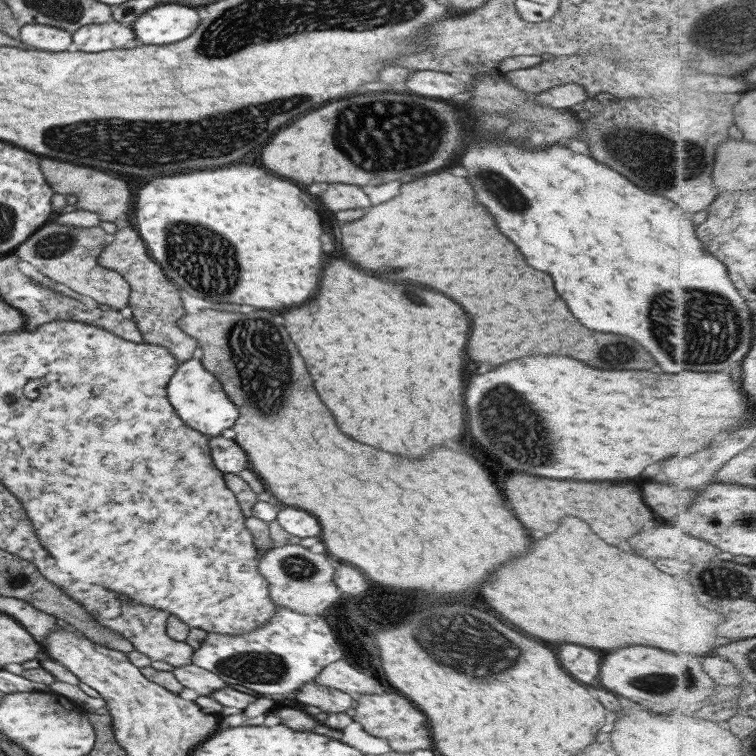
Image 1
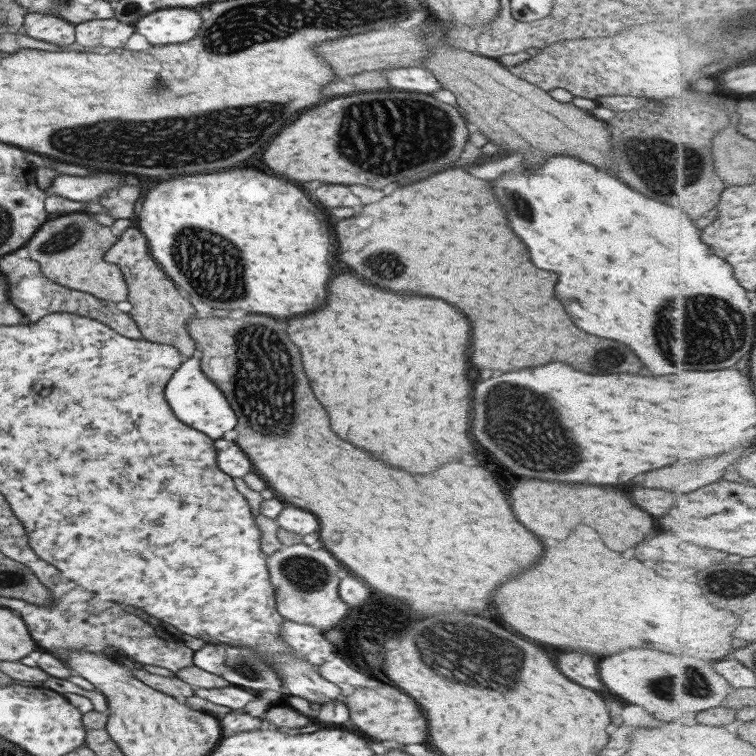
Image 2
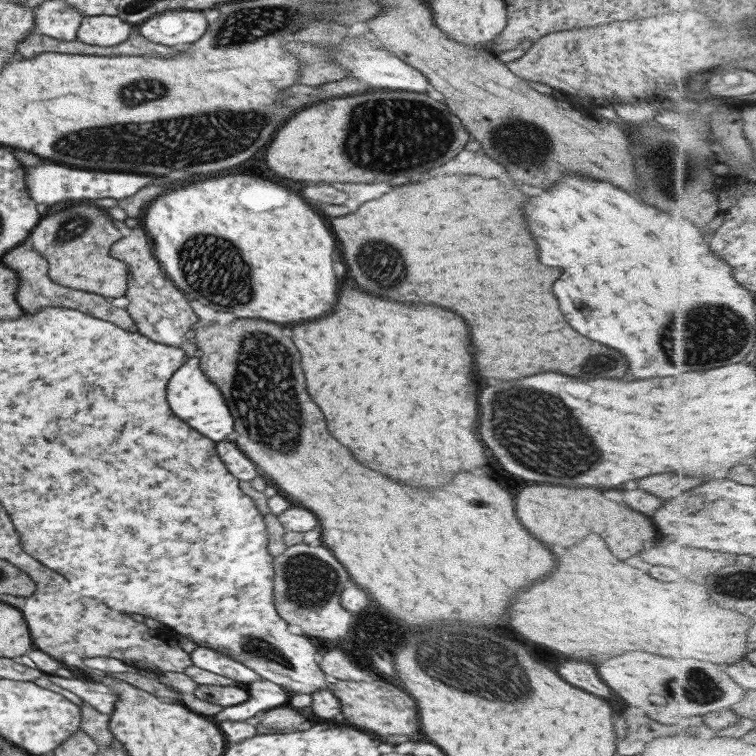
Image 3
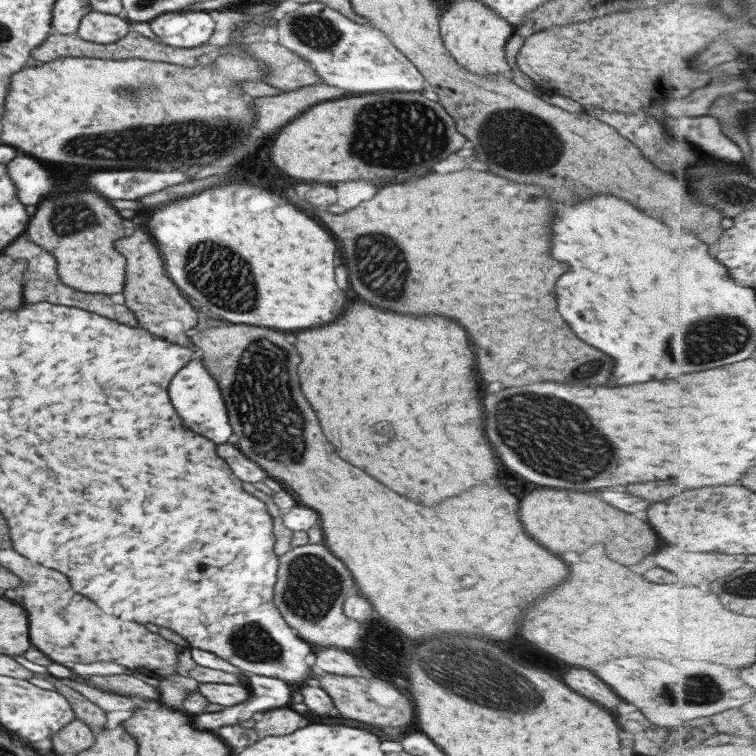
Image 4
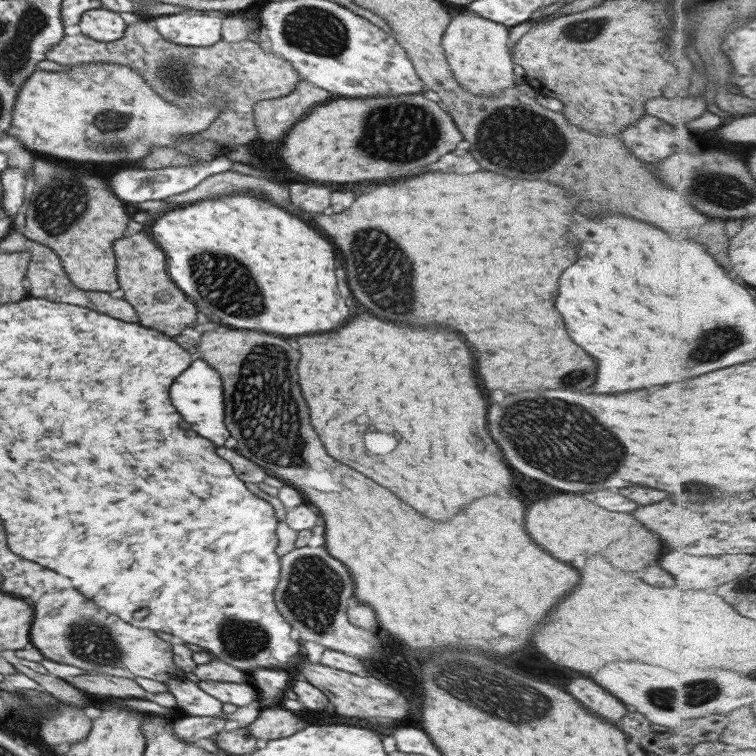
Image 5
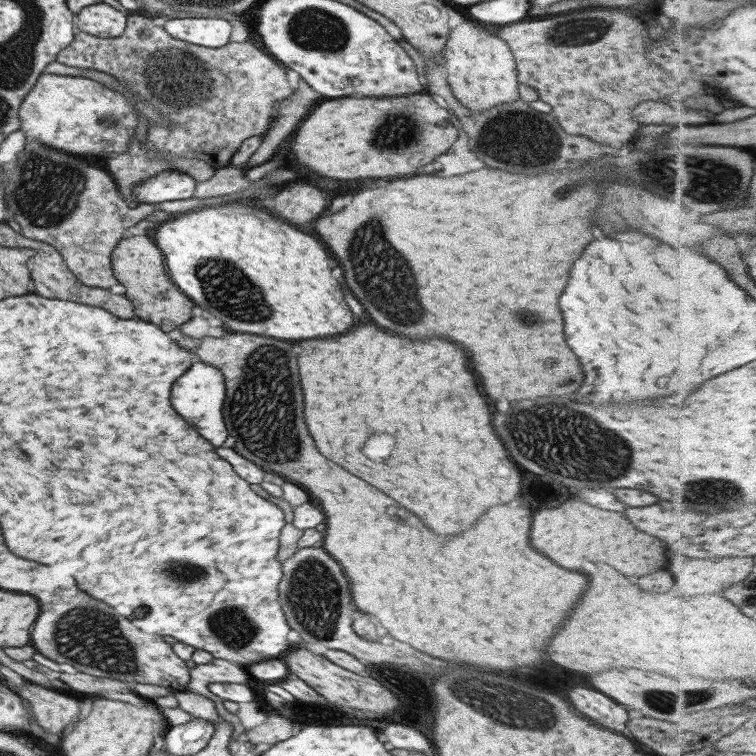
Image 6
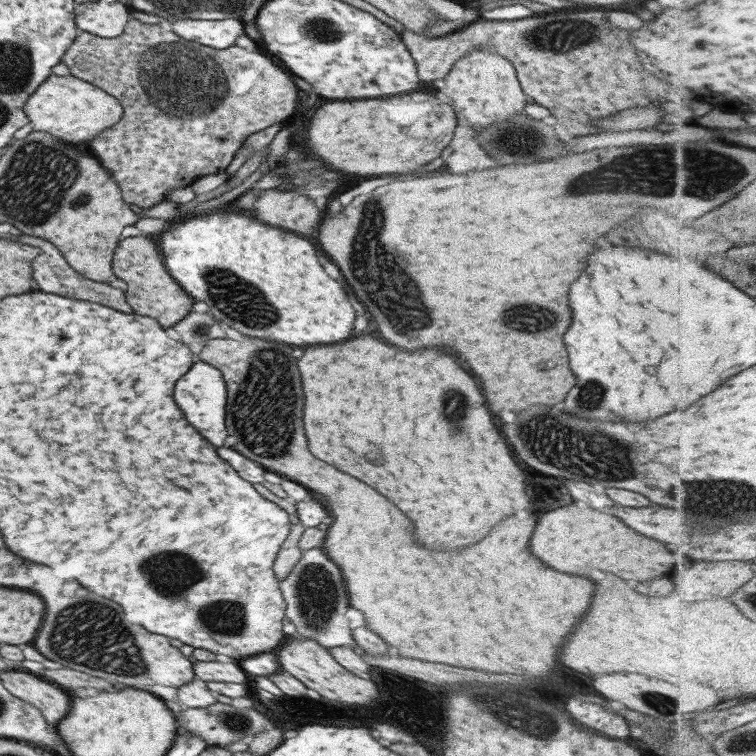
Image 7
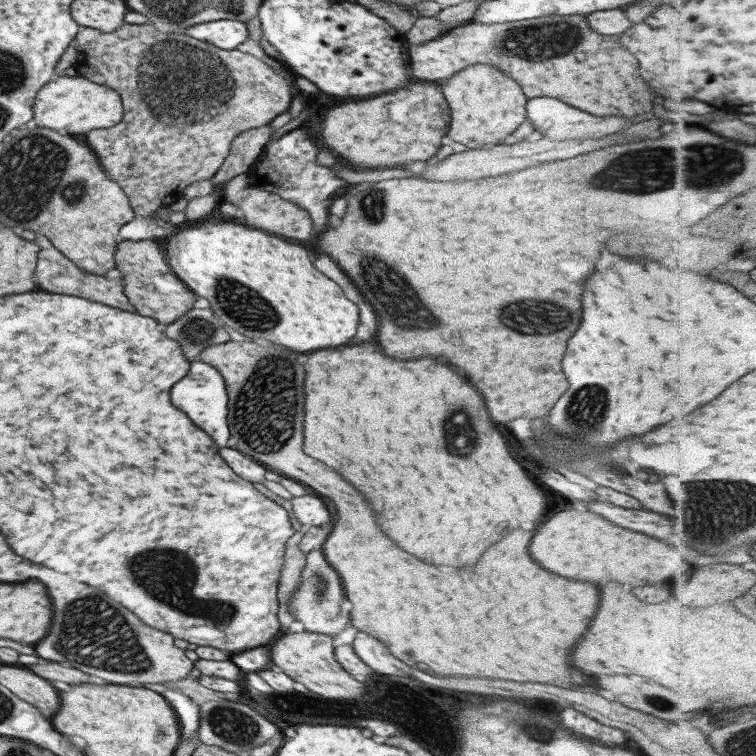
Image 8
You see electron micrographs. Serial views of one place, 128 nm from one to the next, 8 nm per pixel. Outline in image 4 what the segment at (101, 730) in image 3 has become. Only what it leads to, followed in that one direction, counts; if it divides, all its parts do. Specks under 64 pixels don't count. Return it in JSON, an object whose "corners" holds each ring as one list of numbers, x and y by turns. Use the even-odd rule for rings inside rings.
{"corners":[[48,673,44,674,35,674,33,676,37,678,44,678,53,684,55,687,55,691,57,691,61,696,63,696,69,705,71,705,71,710,74,712,74,716,79,718,83,724,87,724,88,728,93,731,93,733,97,732,101,729,105,724,105,713,101,708,95,706,86,700,79,692,75,692,73,688,66,684,69,679,59,679,55,678]]}

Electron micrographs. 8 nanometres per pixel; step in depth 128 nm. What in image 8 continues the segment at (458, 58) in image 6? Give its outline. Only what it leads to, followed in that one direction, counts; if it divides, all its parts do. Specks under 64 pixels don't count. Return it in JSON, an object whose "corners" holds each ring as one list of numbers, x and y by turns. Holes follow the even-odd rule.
{"corners":[[475,63,465,66,439,88,450,108,451,120,446,136,466,146,467,150,483,144,493,146,504,142,525,120,525,104,528,99,514,80,495,65]]}

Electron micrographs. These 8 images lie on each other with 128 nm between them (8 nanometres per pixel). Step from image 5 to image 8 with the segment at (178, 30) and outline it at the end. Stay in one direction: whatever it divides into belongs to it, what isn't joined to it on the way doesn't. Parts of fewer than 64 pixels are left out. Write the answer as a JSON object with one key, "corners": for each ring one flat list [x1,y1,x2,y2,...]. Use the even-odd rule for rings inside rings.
{"corners":[[223,19,185,28,184,33,195,40,206,42,221,50,233,50,247,39,246,23,231,19]]}

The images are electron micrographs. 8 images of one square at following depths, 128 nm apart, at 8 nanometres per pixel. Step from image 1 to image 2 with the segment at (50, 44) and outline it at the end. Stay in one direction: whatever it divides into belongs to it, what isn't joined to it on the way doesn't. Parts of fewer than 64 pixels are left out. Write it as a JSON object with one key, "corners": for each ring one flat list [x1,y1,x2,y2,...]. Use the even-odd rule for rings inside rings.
{"corners":[[24,14,22,25,25,36,41,42,55,46,69,46,74,42,74,25,55,14]]}

